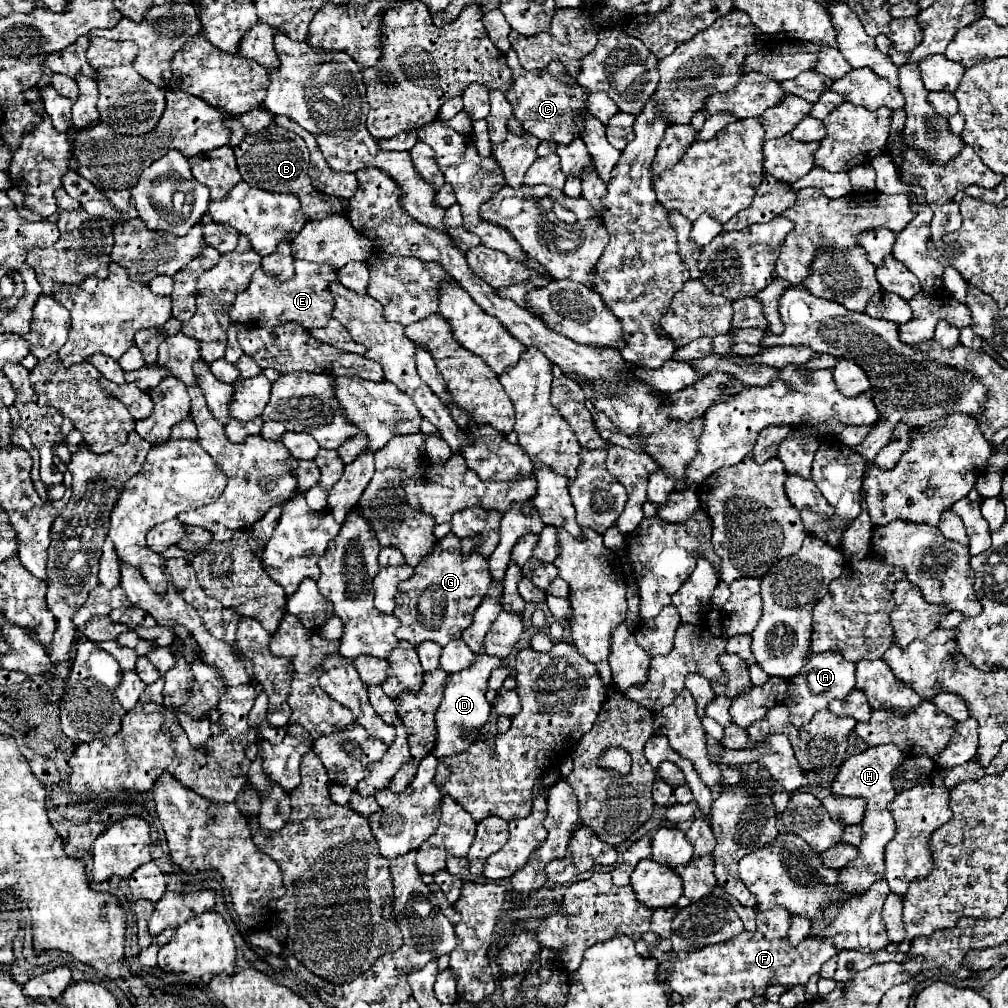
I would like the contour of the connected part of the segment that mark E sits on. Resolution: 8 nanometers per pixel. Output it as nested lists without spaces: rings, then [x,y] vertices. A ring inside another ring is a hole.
[[[297,259],[294,262],[294,278],[280,282],[272,274],[266,274],[262,268],[254,272],[252,282],[246,292],[240,292],[236,296],[236,302],[232,306],[230,318],[232,322],[242,322],[250,326],[280,326],[286,322],[296,322],[304,326],[306,330],[314,328],[326,328],[332,312],[332,294],[330,294],[330,282],[338,280],[338,268],[330,262],[312,264],[306,260]]]

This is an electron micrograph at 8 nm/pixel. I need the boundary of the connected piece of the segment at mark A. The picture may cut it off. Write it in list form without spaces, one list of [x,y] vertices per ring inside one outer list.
[[[810,652],[804,668],[792,680],[788,680],[788,692],[784,704],[790,710],[790,722],[800,728],[812,720],[818,710],[824,710],[830,700],[846,698],[854,690],[854,664],[840,658],[840,654],[814,654]]]

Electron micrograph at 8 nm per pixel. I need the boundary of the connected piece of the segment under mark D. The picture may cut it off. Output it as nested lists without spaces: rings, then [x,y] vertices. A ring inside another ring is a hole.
[[[480,654],[480,656],[476,656],[476,662],[470,668],[464,668],[462,672],[456,672],[456,674],[450,674],[446,690],[444,690],[442,704],[436,712],[438,738],[436,738],[436,746],[432,752],[436,758],[452,756],[458,750],[468,750],[468,746],[472,742],[464,742],[464,738],[460,738],[460,734],[464,734],[464,730],[472,730],[472,726],[482,728],[486,724],[486,720],[490,716],[490,704],[486,700],[488,678],[490,678],[490,672],[500,664],[502,664],[500,658],[490,658],[486,654]]]

